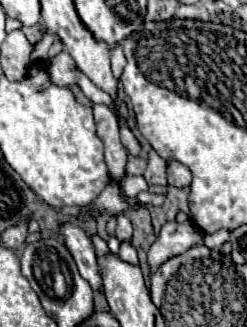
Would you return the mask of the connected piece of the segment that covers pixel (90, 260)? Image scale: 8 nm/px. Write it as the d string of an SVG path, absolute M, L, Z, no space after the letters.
M64 225L62 235L66 239L66 247L72 253L80 275L92 285L94 291L102 291L102 279L98 273L98 263L96 263L96 253L90 237L74 225Z

